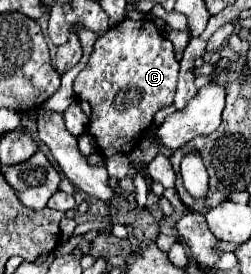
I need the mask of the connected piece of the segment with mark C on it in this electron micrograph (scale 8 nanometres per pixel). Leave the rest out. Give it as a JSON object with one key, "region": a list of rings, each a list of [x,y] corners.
{"region":[[[126,19],[110,27],[96,41],[88,65],[74,79],[74,91],[78,99],[86,99],[92,107],[88,131],[102,153],[132,151],[142,131],[150,127],[154,113],[172,105],[178,69],[180,65],[174,59],[172,43],[162,37],[162,31],[150,19]]]}

